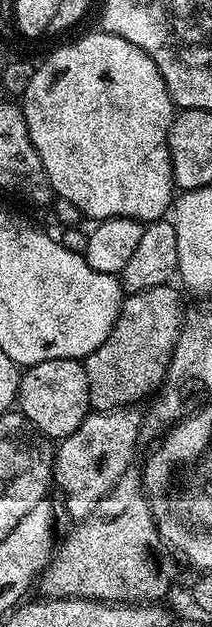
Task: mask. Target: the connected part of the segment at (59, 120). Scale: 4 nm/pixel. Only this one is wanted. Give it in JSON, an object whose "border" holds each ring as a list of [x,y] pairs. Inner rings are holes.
{"border":[[[97,33],[86,34],[83,38],[78,38],[75,42],[70,42],[67,46],[52,51],[42,63],[39,61],[35,65],[32,80],[26,91],[20,96],[20,105],[28,124],[28,136],[40,156],[40,164],[44,168],[46,181],[49,182],[51,191],[59,198],[72,200],[72,204],[76,204],[79,215],[86,217],[87,214],[88,217],[94,218],[93,220],[135,218],[143,224],[157,222],[167,217],[168,211],[176,198],[174,173],[170,163],[170,149],[166,143],[176,107],[170,99],[168,88],[164,84],[164,76],[160,76],[156,64],[152,64],[152,60],[144,51],[136,48],[136,44],[128,44],[128,40],[124,40],[115,34]]]}

